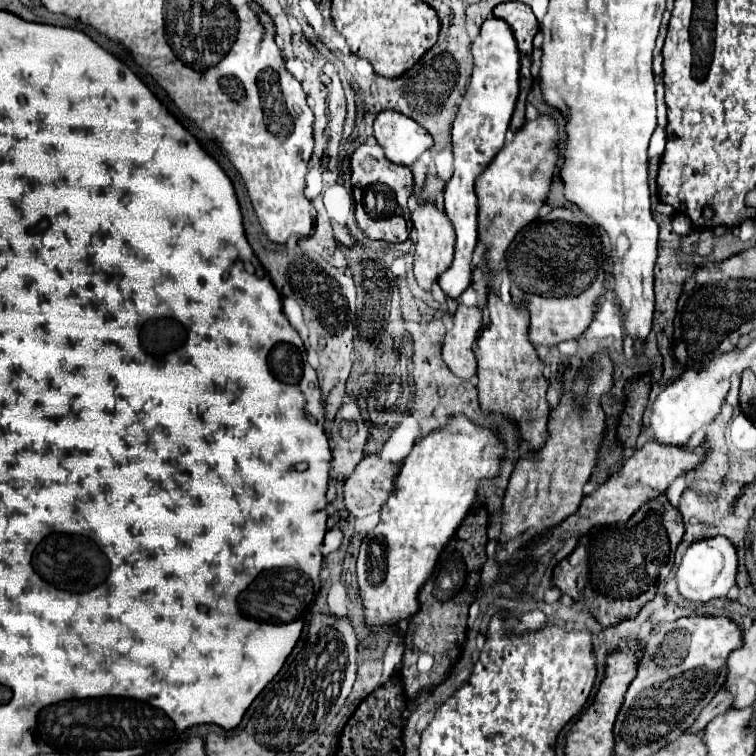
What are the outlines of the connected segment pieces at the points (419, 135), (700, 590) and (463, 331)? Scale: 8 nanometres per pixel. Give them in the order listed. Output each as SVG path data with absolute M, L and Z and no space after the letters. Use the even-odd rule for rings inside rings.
M394 110L380 112L374 120L374 138L390 162L410 166L432 146L432 136L412 118Z
M716 536L710 540L702 540L698 544L692 544L684 552L682 562L676 570L678 592L682 594L682 598L692 600L692 602L708 602L712 598L724 598L726 592L734 586L736 566L738 566L736 548L728 538Z
M458 304L454 314L454 326L446 334L442 346L442 358L446 366L460 378L470 380L476 374L476 356L472 352L472 344L478 338L482 328L482 310Z

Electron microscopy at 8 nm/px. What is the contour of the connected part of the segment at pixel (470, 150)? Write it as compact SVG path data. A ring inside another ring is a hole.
M498 18L486 20L482 24L482 30L478 34L478 38L472 42L472 56L474 56L474 72L472 72L472 80L468 84L468 90L460 102L460 110L456 114L454 120L454 128L452 128L452 146L454 146L454 174L446 184L444 190L444 210L446 216L450 218L450 222L454 224L456 230L456 252L454 252L454 260L450 264L450 268L446 272L440 274L438 284L444 290L444 294L448 298L458 298L466 288L470 288L472 284L472 254L478 242L478 198L476 198L476 190L474 190L474 182L476 178L486 170L486 166L490 166L490 162L494 160L494 156L498 154L498 150L502 150L504 146L504 134L510 126L510 118L518 100L518 78L520 78L520 52L514 40L514 32L510 32L510 26ZM462 200L464 200L464 218L466 224L464 228L460 228L460 220L462 220Z

